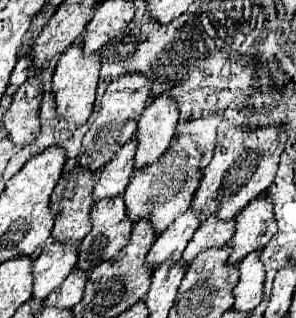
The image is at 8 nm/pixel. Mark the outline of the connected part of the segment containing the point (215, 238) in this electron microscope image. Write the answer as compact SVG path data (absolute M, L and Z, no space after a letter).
M209 214L207 220L203 220L201 226L197 228L189 246L185 248L181 262L191 264L199 252L203 252L211 246L227 244L231 240L233 232L235 232L235 218L233 220L219 220L215 214Z

